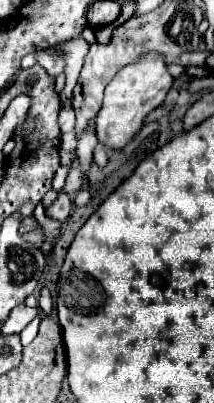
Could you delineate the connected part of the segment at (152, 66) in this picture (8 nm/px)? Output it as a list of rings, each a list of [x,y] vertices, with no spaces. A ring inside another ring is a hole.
[[[145,55],[141,61],[123,67],[115,79],[107,85],[105,89],[105,99],[99,115],[95,117],[97,123],[97,139],[107,147],[107,149],[123,149],[143,127],[145,117],[157,109],[163,101],[167,91],[173,85],[173,77],[167,73],[165,63],[161,55]]]

